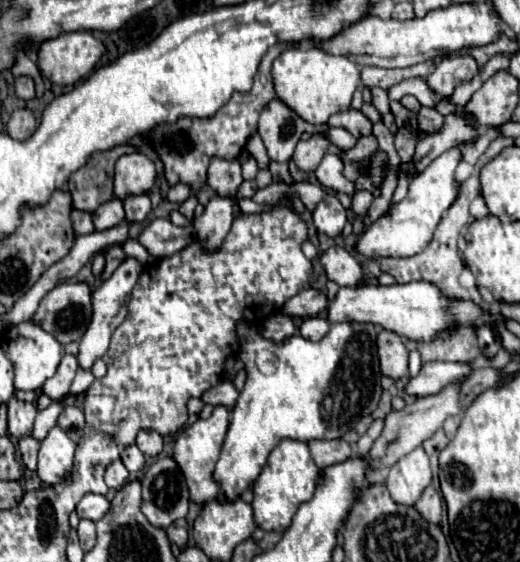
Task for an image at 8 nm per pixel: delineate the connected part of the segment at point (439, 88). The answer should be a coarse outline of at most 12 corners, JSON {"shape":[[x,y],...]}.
{"shape":[[468,54],[442,60],[426,84],[448,96],[478,72]]}

